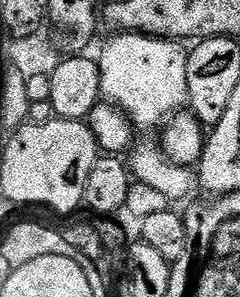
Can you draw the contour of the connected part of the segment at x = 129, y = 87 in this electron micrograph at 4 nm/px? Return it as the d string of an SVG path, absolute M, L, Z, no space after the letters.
M115 33L110 37L112 39L104 45L103 52L97 55L102 98L124 111L131 121L131 126L140 132L151 131L154 127L162 128L172 115L182 112L187 103L188 48L182 42L173 39L156 39L154 35Z

